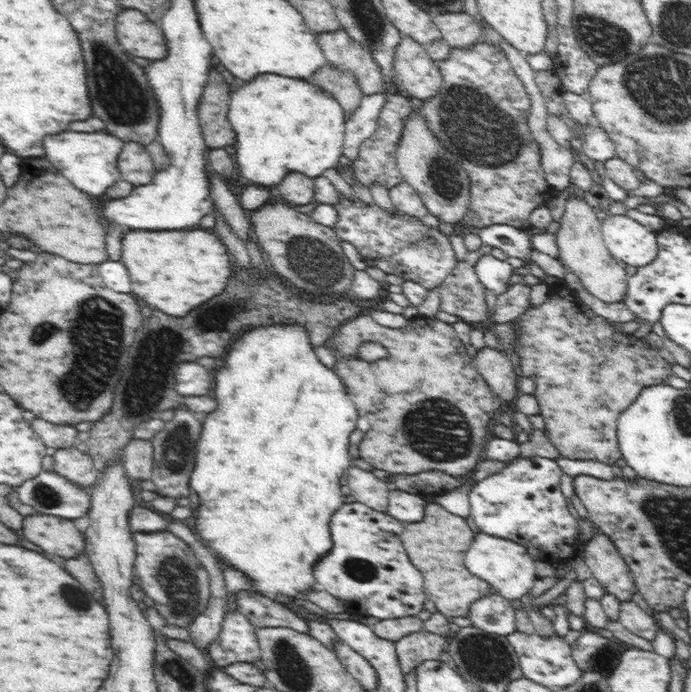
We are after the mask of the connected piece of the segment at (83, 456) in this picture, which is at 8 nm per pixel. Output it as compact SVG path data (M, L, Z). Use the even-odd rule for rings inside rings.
M76 446L62 447L62 450L60 448L57 449L53 456L55 463L53 470L80 487L86 487L86 489L88 489L90 486L93 486L96 480L96 473L99 472L99 470L94 468L94 462L89 453L80 452Z

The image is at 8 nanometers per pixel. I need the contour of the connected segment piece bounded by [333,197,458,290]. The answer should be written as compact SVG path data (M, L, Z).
M344 197L333 207L339 214L333 226L335 233L341 242L349 242L358 249L358 252L361 252L367 266L378 267L387 274L395 274L404 281L416 282L430 290L439 287L458 264L456 251L452 248L449 237L442 234L438 227L424 225L421 219L414 220L410 215L397 210L396 213L386 212L376 203L366 205L360 200L354 202Z

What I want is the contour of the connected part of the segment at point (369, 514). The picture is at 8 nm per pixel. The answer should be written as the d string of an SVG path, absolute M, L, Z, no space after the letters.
M359 502L344 503L331 516L331 549L321 556L313 566L315 585L318 590L326 590L344 604L350 602L366 616L379 619L395 619L416 616L424 609L426 596L423 591L423 576L412 564L403 546L401 535L403 522L387 512L378 512Z

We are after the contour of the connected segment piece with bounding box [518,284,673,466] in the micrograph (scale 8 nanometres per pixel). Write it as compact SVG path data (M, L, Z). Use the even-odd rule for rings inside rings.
M567 284L550 286L547 299L539 307L527 307L518 319L521 330L520 367L523 376L530 377L536 383L533 396L540 405L540 415L544 417L548 438L560 450L560 455L566 459L614 465L622 458L617 441L618 418L634 400L638 399L644 388L667 384L668 376L672 375L670 366L673 364L665 361L656 347L650 347L641 333L626 334L614 331L618 323L609 322L606 318L598 316L584 302L579 301L577 293ZM598 380L604 380L606 384L604 390L590 390L598 388L596 384Z

